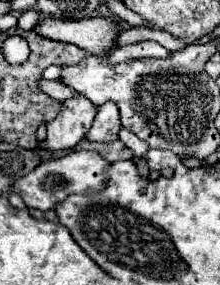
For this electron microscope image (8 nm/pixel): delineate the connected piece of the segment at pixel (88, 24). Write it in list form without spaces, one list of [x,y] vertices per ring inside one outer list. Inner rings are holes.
[[[47,17],[35,27],[35,31],[47,39],[73,43],[89,53],[99,55],[113,49],[113,41],[119,27],[113,23],[113,19],[105,17],[81,19],[81,21],[63,21]]]

